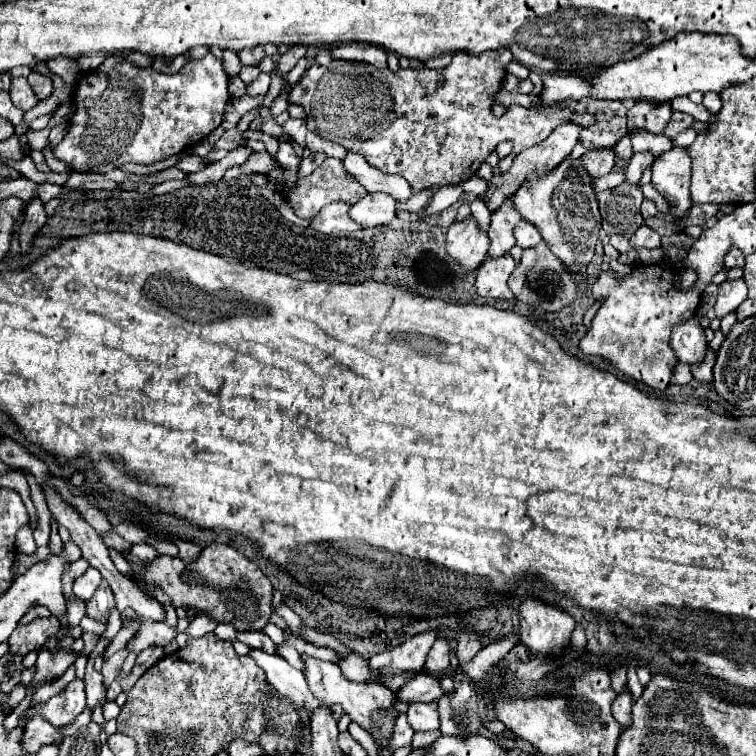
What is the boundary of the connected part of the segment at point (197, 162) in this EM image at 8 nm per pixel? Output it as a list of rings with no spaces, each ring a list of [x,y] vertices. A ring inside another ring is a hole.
[[[186,155],[186,157],[182,157],[174,167],[180,169],[180,171],[184,171],[184,173],[194,173],[194,171],[206,169],[208,165],[206,165],[200,157],[196,157],[196,155]]]

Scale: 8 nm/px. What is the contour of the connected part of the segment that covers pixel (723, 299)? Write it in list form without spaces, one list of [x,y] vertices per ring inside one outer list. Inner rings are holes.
[[[744,279],[724,281],[724,283],[718,287],[718,299],[716,299],[716,305],[714,305],[716,317],[722,319],[722,317],[728,315],[730,311],[734,311],[734,309],[744,301],[744,295],[748,295],[748,289],[746,289]]]

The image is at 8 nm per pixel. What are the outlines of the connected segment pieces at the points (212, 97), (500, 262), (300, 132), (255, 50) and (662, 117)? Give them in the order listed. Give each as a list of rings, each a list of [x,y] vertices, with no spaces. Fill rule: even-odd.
[[[206,53],[202,59],[186,57],[184,67],[174,75],[158,73],[152,67],[136,67],[130,61],[118,63],[110,73],[100,73],[94,69],[82,73],[76,81],[76,91],[72,97],[74,113],[68,123],[68,133],[54,149],[54,155],[56,159],[72,165],[74,171],[110,171],[124,163],[150,165],[170,155],[178,155],[188,145],[208,137],[222,123],[228,97],[228,75],[222,61],[212,53]]]
[[[504,255],[504,259],[486,259],[476,273],[476,291],[482,297],[494,299],[514,299],[508,289],[508,277],[514,271],[514,259]]]
[[[288,119],[284,123],[284,131],[288,135],[292,135],[298,145],[304,145],[304,137],[306,137],[306,121],[304,119]]]
[[[260,45],[252,47],[252,49],[242,49],[242,51],[238,51],[238,57],[240,57],[242,65],[258,65],[258,61],[264,57],[264,49]]]
[[[660,103],[656,109],[646,113],[646,129],[652,133],[662,133],[666,123],[670,121],[670,115],[672,115],[670,103]]]

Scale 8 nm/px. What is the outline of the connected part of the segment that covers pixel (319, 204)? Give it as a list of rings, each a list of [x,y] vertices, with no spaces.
[[[327,157],[308,177],[298,179],[296,191],[292,191],[286,201],[300,219],[312,219],[328,203],[344,201],[352,205],[364,195],[364,187],[360,187],[356,179],[348,179],[348,175],[344,175],[340,159]]]

